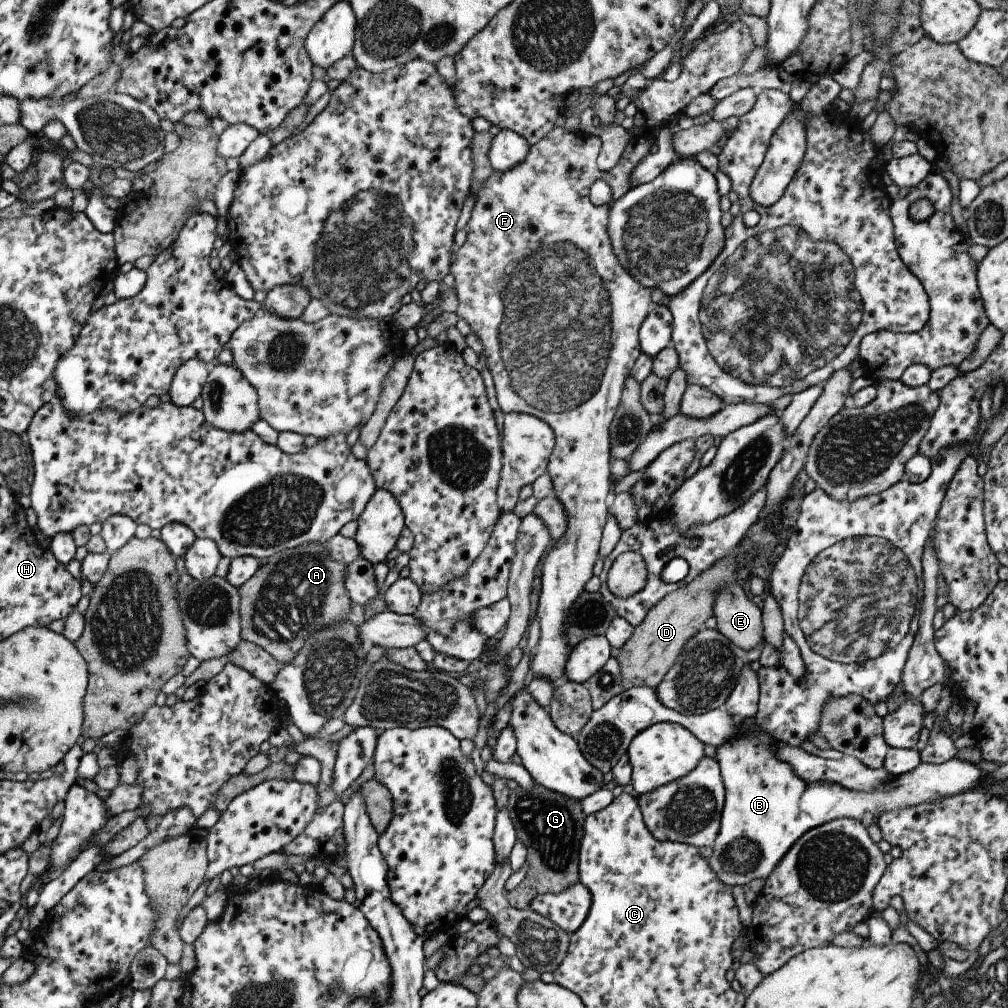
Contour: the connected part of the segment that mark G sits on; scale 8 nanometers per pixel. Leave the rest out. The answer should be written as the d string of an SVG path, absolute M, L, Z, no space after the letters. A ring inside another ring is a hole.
M536 783L530 790L522 785L510 791L507 811L514 825L517 840L525 844L528 870L526 876L509 894L509 903L517 910L529 910L535 896L559 893L579 880L579 852L586 815L581 802L549 791Z

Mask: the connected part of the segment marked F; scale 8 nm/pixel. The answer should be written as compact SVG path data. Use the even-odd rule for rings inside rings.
M736 17L729 18L730 26L718 33L710 32L706 36L698 39L693 45L696 48L686 56L682 66L681 73L678 79L673 82L666 82L662 75L651 79L649 85L640 90L639 95L635 96L634 102L638 106L638 114L634 117L635 125L629 131L629 143L624 150L622 158L618 160L618 164L609 171L601 171L597 165L597 158L599 152L606 148L601 138L596 135L591 135L582 130L569 131L566 127L555 127L543 136L538 142L529 146L526 158L517 164L510 167L508 170L494 171L483 183L475 198L475 205L471 212L470 220L465 226L467 231L467 239L464 245L456 251L456 259L451 263L450 274L454 276L455 283L453 285L458 299L458 310L456 314L460 319L466 320L471 332L478 336L478 340L482 342L483 354L486 356L487 365L491 370L493 382L496 391L496 398L500 408L504 414L511 412L528 413L536 415L539 419L548 423L555 434L555 447L553 448L551 458L547 466L547 473L552 479L554 496L563 504L565 513L567 514L566 532L559 538L552 550L548 552L548 556L542 562L542 575L540 578L540 593L538 596L537 615L540 620L540 637L534 649L534 656L530 660L529 669L532 676L540 678L551 678L553 684L559 684L566 680L564 669L567 663L572 646L567 643L565 636L564 621L566 621L567 612L571 609L572 604L578 600L581 592L584 591L584 585L590 578L592 578L592 568L596 564L596 559L599 557L599 548L601 545L601 536L609 515L609 500L611 499L611 490L614 484L614 478L610 473L610 427L613 421L616 409L621 401L622 391L624 388L624 381L626 377L631 374L632 367L636 359L640 356L641 348L639 343L639 328L644 322L644 319L651 311L653 304L650 300L652 289L645 288L637 282L636 279L619 263L619 260L614 254L609 234L607 233L607 222L609 219L609 204L605 206L592 206L588 200L588 193L594 180L602 179L606 184L612 188L612 201L618 200L628 189L632 188L629 183L629 178L632 169L644 158L649 152L650 147L657 142L659 132L662 128L669 126L669 118L672 114L683 113L688 103L697 96L710 92L711 88L719 80L738 75L740 69L748 55L755 49L750 29Z

